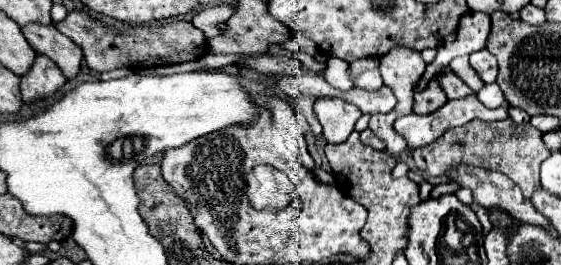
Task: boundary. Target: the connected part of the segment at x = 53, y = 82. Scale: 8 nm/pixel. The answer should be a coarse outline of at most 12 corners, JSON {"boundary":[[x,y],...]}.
{"boundary":[[37,55],[21,77],[25,103],[47,99],[65,85],[57,65]]}

